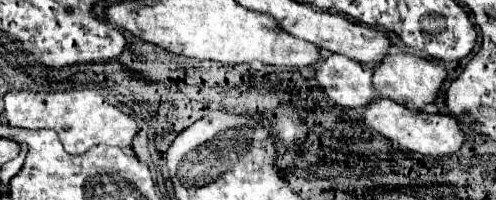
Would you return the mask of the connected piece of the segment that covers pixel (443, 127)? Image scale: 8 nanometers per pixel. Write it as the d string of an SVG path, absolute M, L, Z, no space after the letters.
M375 99L363 111L363 123L375 129L379 135L397 141L399 145L423 153L423 155L447 155L459 151L463 145L463 131L459 129L457 121L449 115L441 113L425 113L425 111L411 111L405 105L395 103L393 99Z

